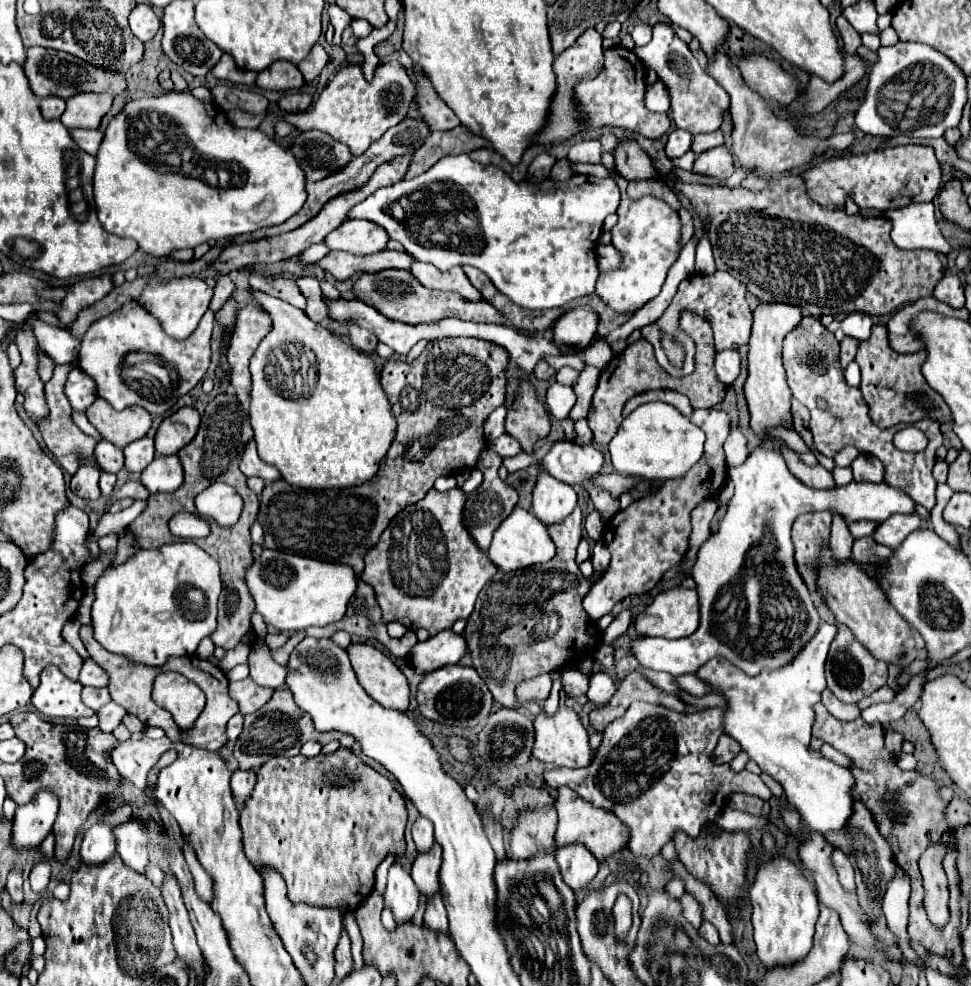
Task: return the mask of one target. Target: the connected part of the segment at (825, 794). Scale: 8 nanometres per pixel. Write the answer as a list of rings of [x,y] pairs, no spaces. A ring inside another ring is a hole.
[[[822,623],[818,633],[792,663],[776,671],[764,669],[756,677],[742,673],[722,657],[712,659],[698,669],[698,677],[708,681],[712,687],[718,687],[728,699],[724,731],[742,745],[742,751],[746,751],[764,773],[784,787],[788,803],[794,805],[802,821],[818,833],[844,829],[846,821],[852,817],[852,805],[856,801],[852,795],[856,781],[850,769],[836,765],[822,753],[810,749],[810,727],[814,721],[812,705],[822,699],[822,691],[826,689],[824,663],[836,633],[836,625]]]

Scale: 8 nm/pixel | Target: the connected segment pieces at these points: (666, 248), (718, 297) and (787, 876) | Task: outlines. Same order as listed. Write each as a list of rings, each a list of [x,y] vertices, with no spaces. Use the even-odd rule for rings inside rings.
[[[621,175],[615,181],[621,192],[621,202],[616,211],[618,223],[610,229],[610,235],[612,245],[622,251],[624,263],[618,271],[598,277],[596,295],[600,295],[614,311],[626,313],[640,309],[660,293],[666,273],[680,253],[680,219],[678,213],[660,199],[642,197],[640,201],[630,201],[626,193],[628,181]]]
[[[716,271],[712,275],[692,275],[678,285],[678,293],[662,313],[662,317],[646,327],[642,327],[642,337],[658,337],[660,333],[674,333],[676,335],[676,321],[680,319],[682,311],[692,311],[706,321],[710,321],[714,329],[716,347],[740,347],[748,343],[750,335],[750,307],[746,301],[746,289],[736,281],[730,273]]]
[[[774,857],[766,863],[750,887],[750,903],[754,907],[754,943],[756,953],[766,969],[776,965],[796,965],[812,949],[814,923],[818,919],[818,899],[814,885],[802,875],[802,871],[786,857]]]

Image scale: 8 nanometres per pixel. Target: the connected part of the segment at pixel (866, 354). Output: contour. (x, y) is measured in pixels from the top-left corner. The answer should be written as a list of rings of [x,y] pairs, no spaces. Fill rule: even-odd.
[[[874,325],[868,341],[862,341],[858,347],[856,363],[862,371],[860,391],[870,407],[870,417],[880,427],[892,427],[898,423],[916,423],[920,419],[930,419],[938,423],[952,423],[952,411],[944,405],[944,397],[930,389],[920,373],[920,365],[924,365],[926,353],[892,353],[888,345],[888,329],[886,325]],[[882,389],[892,389],[894,397],[886,399]]]

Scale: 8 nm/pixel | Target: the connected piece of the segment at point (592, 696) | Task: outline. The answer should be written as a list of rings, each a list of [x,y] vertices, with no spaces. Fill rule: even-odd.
[[[594,660],[592,665],[592,677],[590,677],[590,687],[588,687],[588,701],[592,705],[604,705],[606,701],[610,701],[610,697],[616,693],[616,685],[614,679],[610,677],[610,673],[600,671],[601,664]]]

